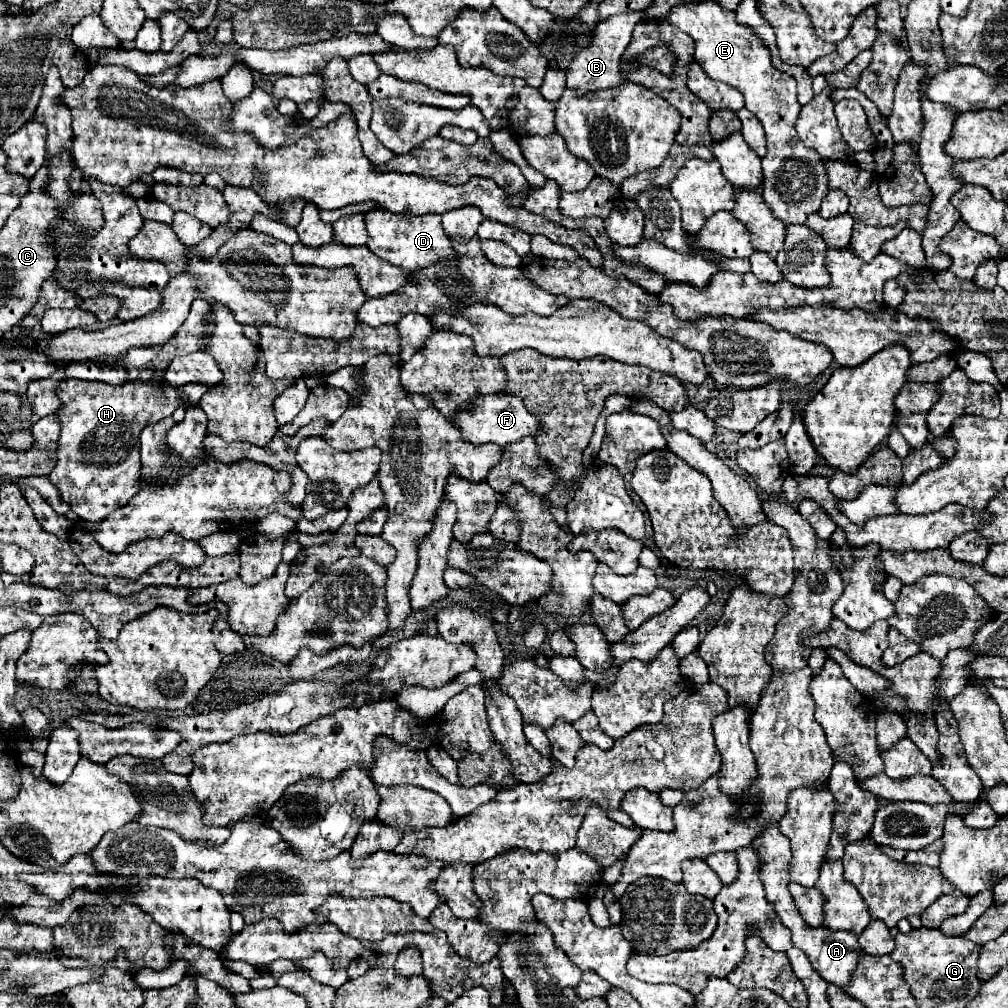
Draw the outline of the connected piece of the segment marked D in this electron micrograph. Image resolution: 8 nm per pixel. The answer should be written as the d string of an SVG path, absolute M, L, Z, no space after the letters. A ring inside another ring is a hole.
M370 209L364 213L366 229L368 229L368 245L374 255L380 259L406 269L414 271L420 267L428 267L444 257L454 257L452 245L442 229L440 215L420 215L420 217L400 217L398 213L388 213L386 209Z

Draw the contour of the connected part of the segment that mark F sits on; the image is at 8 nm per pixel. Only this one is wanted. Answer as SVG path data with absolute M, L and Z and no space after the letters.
M502 393L478 397L476 405L468 413L464 413L464 417L452 417L452 421L460 425L460 431L466 437L466 441L472 441L474 445L496 443L500 447L506 447L510 443L520 441L522 437L528 435L538 437L542 433L538 417L526 409L524 401L520 401L520 397L516 395L502 395Z

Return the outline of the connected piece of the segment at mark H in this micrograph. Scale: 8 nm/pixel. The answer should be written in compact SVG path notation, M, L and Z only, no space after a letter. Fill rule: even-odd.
M66 379L60 383L58 393L62 401L58 411L62 431L56 451L58 461L48 477L80 519L96 523L110 511L124 507L140 491L142 463L138 435L144 425L170 417L176 407L188 407L190 403L164 379L136 379L124 385Z

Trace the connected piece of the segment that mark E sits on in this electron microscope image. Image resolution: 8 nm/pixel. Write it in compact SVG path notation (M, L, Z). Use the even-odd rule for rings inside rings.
M684 1L682 5L672 7L664 19L694 39L694 59L700 61L708 77L728 83L744 95L748 111L760 119L766 131L762 197L776 219L788 225L804 223L810 213L820 209L820 203L828 193L828 175L824 173L820 155L814 153L814 149L808 149L796 133L796 119L802 109L796 99L796 81L772 65L770 51L756 31L748 25L740 25L736 21L736 11L724 9L716 1ZM786 161L804 161L814 167L786 167Z

